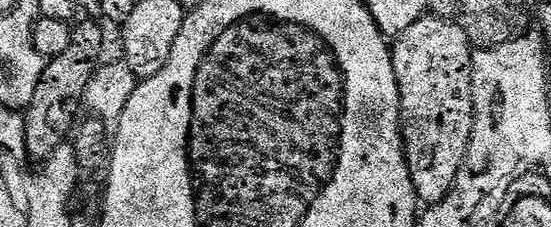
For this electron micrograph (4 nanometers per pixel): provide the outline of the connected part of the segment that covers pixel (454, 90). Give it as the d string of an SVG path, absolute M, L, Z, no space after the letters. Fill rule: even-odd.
M420 17L402 32L392 47L394 71L400 89L404 152L419 202L435 205L436 197L424 189L428 183L428 147L440 147L440 196L451 192L468 152L474 125L472 79L456 79L456 63L472 63L474 46L466 32L450 21Z

